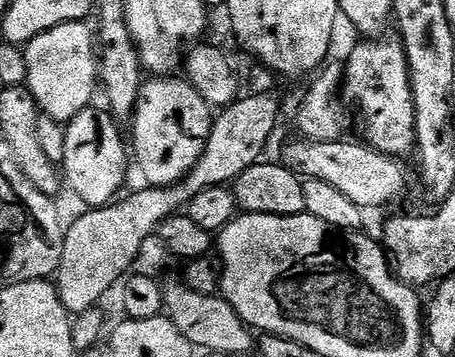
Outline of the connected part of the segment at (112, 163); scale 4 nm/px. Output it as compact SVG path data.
M97 106L84 108L75 119L65 124L65 137L67 146L63 150L63 162L60 167L63 169L63 180L68 188L75 190L90 209L104 208L106 204L114 203L117 191L125 184L125 175L131 172L131 156L127 151L127 140L121 137L118 121L108 111L100 112Z

